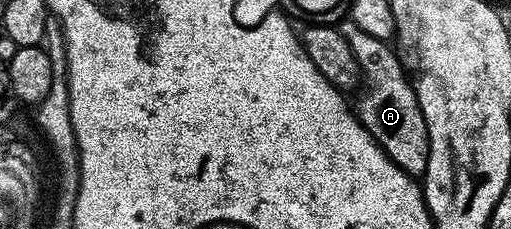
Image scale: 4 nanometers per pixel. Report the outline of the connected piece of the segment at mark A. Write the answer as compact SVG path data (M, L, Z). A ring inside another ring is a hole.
M351 20L342 21L339 29L353 53L353 59L357 61L360 81L365 81L357 98L357 106L355 102L355 113L362 128L400 170L414 176L424 175L429 159L427 120L419 108L413 83L401 65L396 49L388 41L367 36L367 32Z

